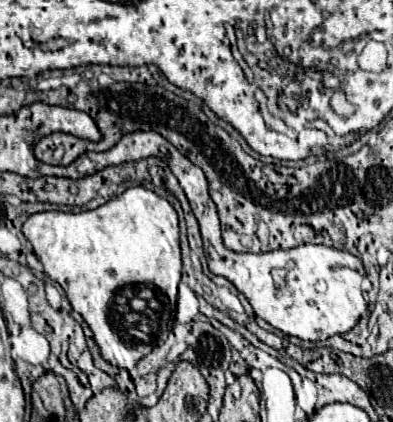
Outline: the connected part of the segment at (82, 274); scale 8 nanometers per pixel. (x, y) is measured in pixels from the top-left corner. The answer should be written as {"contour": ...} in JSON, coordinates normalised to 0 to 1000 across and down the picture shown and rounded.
{"contour":[[[331,443],[239,500],[214,500],[198,509],[112,500],[76,509],[56,547],[81,576],[92,609],[112,628],[112,647],[158,675],[183,732],[198,737],[234,780],[270,855],[280,846],[285,865],[336,874],[351,851],[422,808],[448,756],[463,611],[453,509],[417,467],[366,443]]]}

